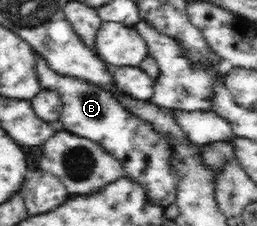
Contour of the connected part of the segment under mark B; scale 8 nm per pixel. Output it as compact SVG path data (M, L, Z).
M41 54L37 55L37 70L41 90L56 91L60 95L62 108L58 121L63 123L63 130L94 140L122 160L126 176L145 187L146 194L155 203L164 208L174 203L180 183L170 164L172 145L166 137L155 132L145 119L129 113L113 93L82 79L63 76L48 69Z

